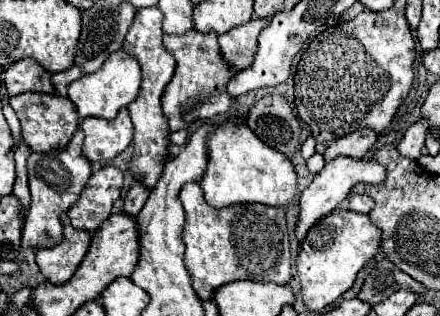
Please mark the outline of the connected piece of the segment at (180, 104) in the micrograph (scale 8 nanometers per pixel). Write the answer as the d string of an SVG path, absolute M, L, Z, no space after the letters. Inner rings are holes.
M190 29L184 35L164 35L164 47L176 59L176 73L174 73L172 81L166 86L161 98L169 131L178 131L178 129L188 127L186 115L192 115L194 119L198 119L198 117L210 119L210 117L216 117L218 113L220 115L228 113L230 107L234 105L234 97L228 95L226 85L236 75L236 69L232 65L228 65L226 59L222 57L220 45L218 45L218 35L214 31L212 33L200 33L200 31Z

